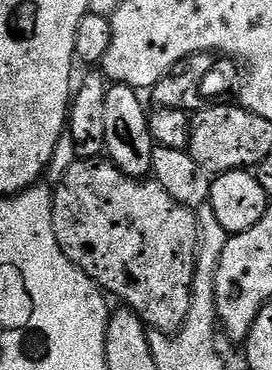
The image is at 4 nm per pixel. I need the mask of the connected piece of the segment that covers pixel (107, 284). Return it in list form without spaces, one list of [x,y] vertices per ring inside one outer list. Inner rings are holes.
[[[86,158],[84,160],[73,160],[73,163],[65,170],[65,175],[58,180],[53,190],[53,227],[55,228],[55,240],[59,240],[59,248],[80,270],[93,282],[101,287],[106,295],[118,298],[118,303],[124,304],[128,309],[135,311],[146,327],[161,330],[165,334],[175,334],[187,319],[187,312],[191,307],[191,294],[193,277],[196,274],[196,224],[197,215],[189,210],[179,200],[171,200],[167,192],[157,182],[142,180],[140,178],[129,178],[117,166],[109,160],[98,160]]]

